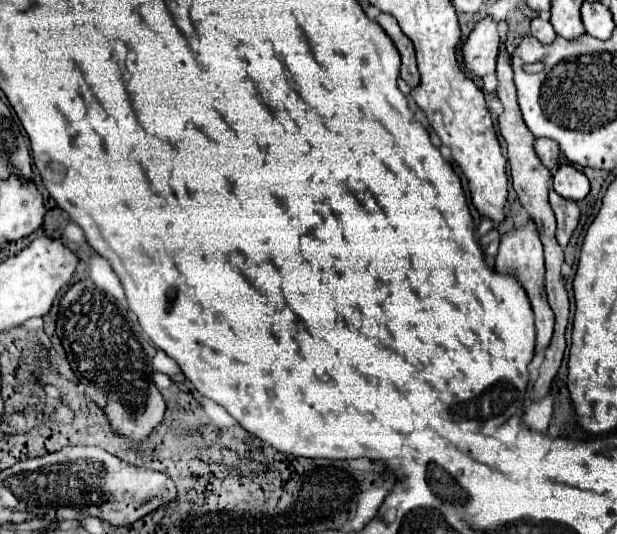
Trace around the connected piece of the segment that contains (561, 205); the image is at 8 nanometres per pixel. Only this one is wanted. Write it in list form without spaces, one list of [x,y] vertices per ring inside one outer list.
[[[555,191],[549,193],[549,203],[557,217],[557,241],[561,247],[565,247],[579,223],[579,207],[571,199],[561,199],[561,195]]]

